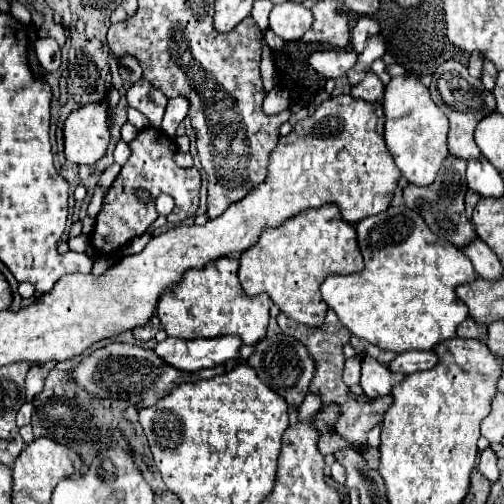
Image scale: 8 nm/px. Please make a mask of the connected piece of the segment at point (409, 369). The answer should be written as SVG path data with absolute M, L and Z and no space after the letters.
M411 351L411 353L399 353L391 363L391 371L395 373L405 373L411 375L415 371L425 371L433 369L437 365L437 355L435 351Z

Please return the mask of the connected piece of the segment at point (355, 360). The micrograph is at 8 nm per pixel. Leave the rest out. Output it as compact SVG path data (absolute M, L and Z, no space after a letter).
M355 355L355 357L351 357L351 359L345 361L343 381L351 387L351 385L357 385L359 383L359 377L361 377L361 357Z

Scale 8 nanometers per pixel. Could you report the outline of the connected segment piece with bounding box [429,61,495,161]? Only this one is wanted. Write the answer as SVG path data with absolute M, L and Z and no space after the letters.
M447 61L443 65L437 67L437 71L433 73L433 81L429 85L431 91L431 99L435 101L435 105L449 117L449 137L447 137L447 147L449 153L455 157L461 157L465 161L469 161L471 157L479 157L479 147L475 145L473 139L473 131L475 125L495 109L495 97L491 91L487 91L481 83L481 79L475 79L467 73L467 67L461 65L459 61Z

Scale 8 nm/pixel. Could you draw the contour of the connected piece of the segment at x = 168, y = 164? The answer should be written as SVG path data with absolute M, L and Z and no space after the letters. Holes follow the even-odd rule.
M145 127L137 133L137 137L129 143L131 157L121 167L121 173L113 181L109 193L103 199L103 209L97 215L95 229L91 233L91 245L97 249L99 255L109 255L105 251L117 251L125 243L129 243L135 235L143 235L147 227L157 219L155 209L155 197L159 193L169 193L173 199L189 199L189 215L195 215L199 205L199 187L201 187L201 175L193 169L183 169L175 163L177 145L171 137L167 137L161 129ZM143 187L151 191L151 199L147 203L141 203L135 197L135 189Z

